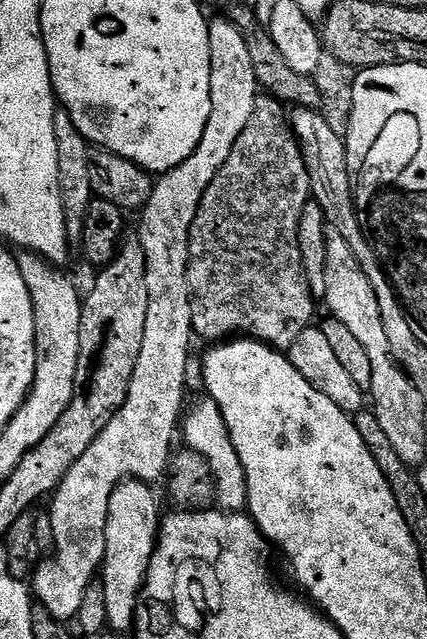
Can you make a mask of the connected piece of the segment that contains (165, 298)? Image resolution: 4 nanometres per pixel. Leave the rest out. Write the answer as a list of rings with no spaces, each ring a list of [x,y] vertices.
[[[225,16],[218,17],[215,21],[213,18],[209,22],[209,27],[212,115],[208,119],[208,127],[204,127],[204,135],[191,157],[184,159],[184,163],[180,163],[180,167],[176,167],[171,173],[163,173],[157,178],[154,193],[140,213],[142,217],[140,236],[148,263],[148,324],[144,327],[144,347],[140,347],[140,359],[136,359],[136,371],[132,371],[128,399],[124,407],[116,411],[112,423],[108,423],[108,427],[100,431],[96,443],[92,443],[92,447],[88,447],[88,451],[84,451],[84,455],[76,459],[72,471],[68,471],[68,475],[59,483],[49,502],[51,505],[48,527],[54,532],[52,548],[55,549],[55,553],[51,561],[43,560],[34,570],[32,597],[41,608],[48,611],[50,617],[55,617],[57,621],[63,623],[73,622],[77,618],[80,603],[84,600],[84,591],[88,591],[88,587],[95,584],[102,568],[106,550],[104,527],[108,527],[108,499],[112,499],[112,491],[124,480],[154,483],[158,476],[159,480],[167,472],[172,456],[170,444],[174,441],[174,433],[176,437],[179,432],[180,418],[184,413],[182,396],[186,393],[186,368],[190,365],[190,341],[192,342],[194,337],[188,291],[189,231],[193,220],[196,219],[197,209],[204,199],[205,191],[232,154],[237,139],[252,116],[260,93],[256,71],[252,71],[252,58],[244,35]]]

